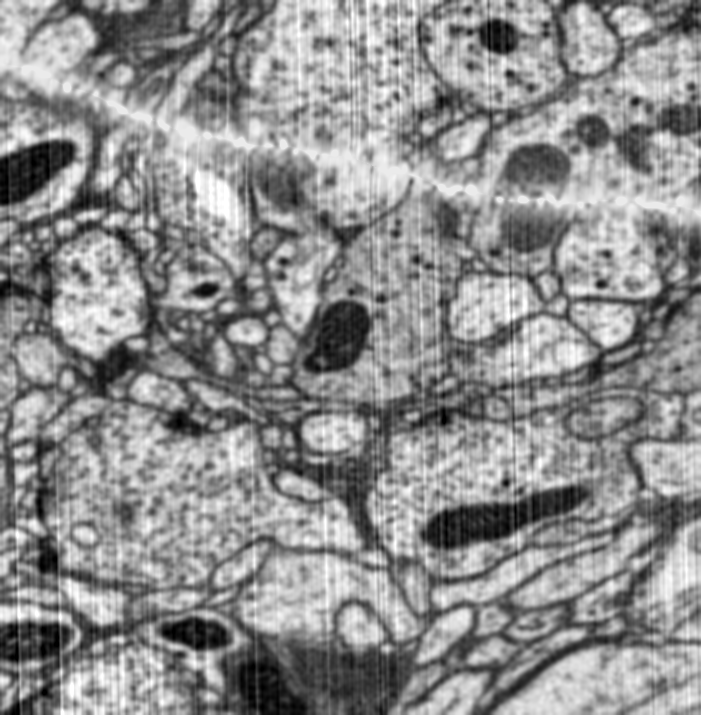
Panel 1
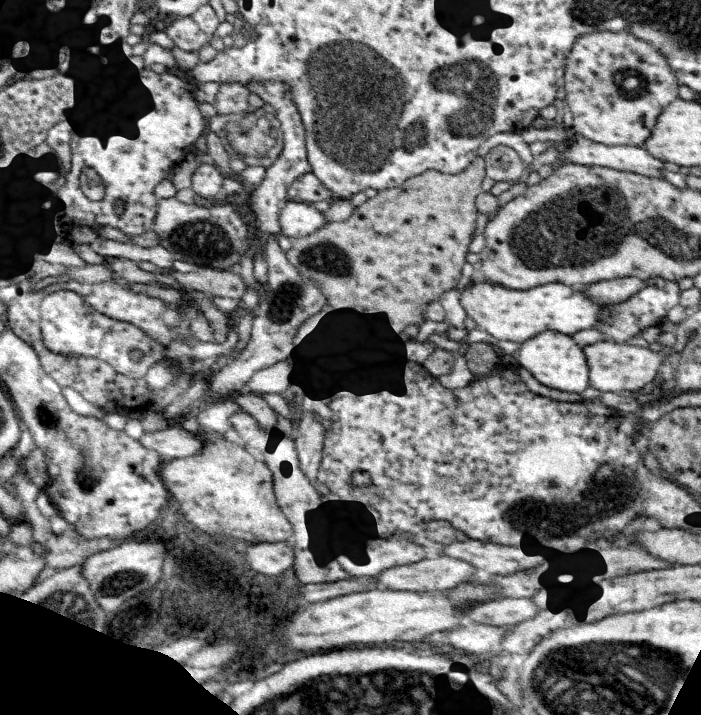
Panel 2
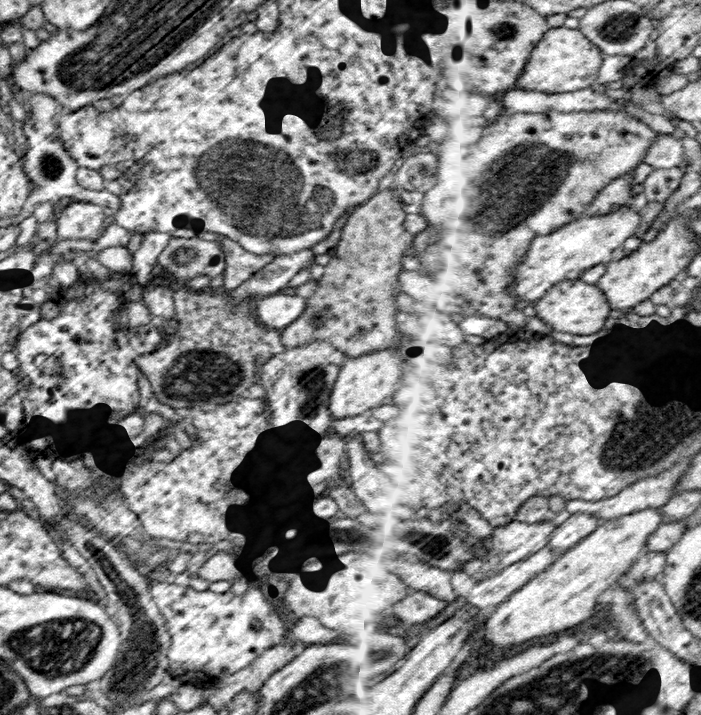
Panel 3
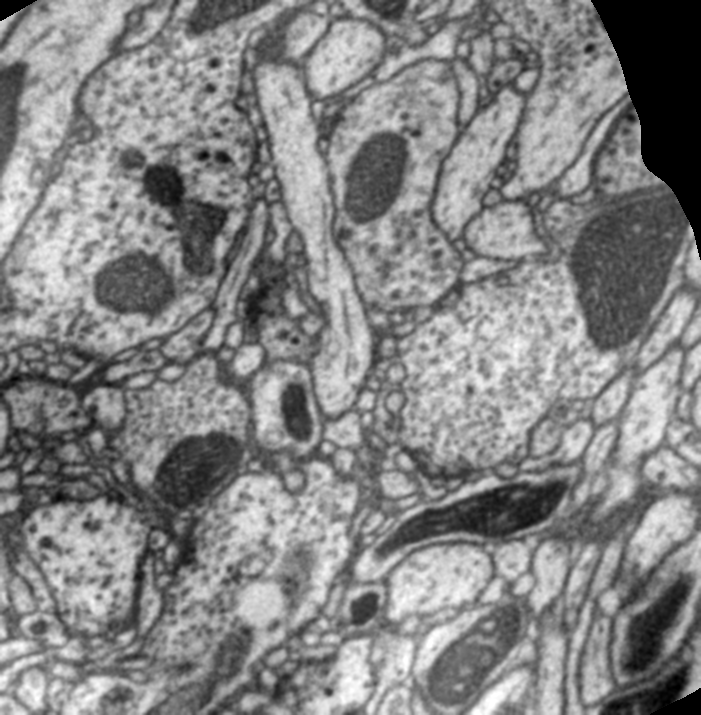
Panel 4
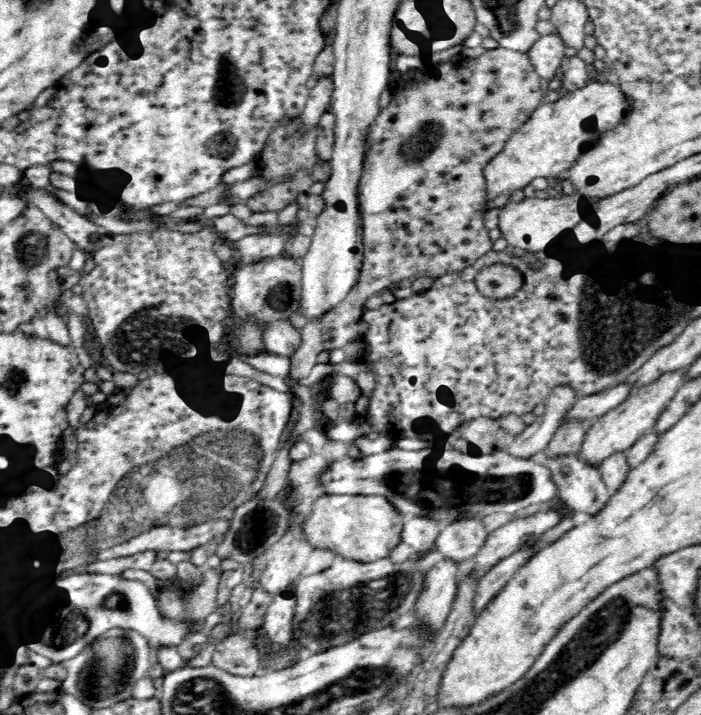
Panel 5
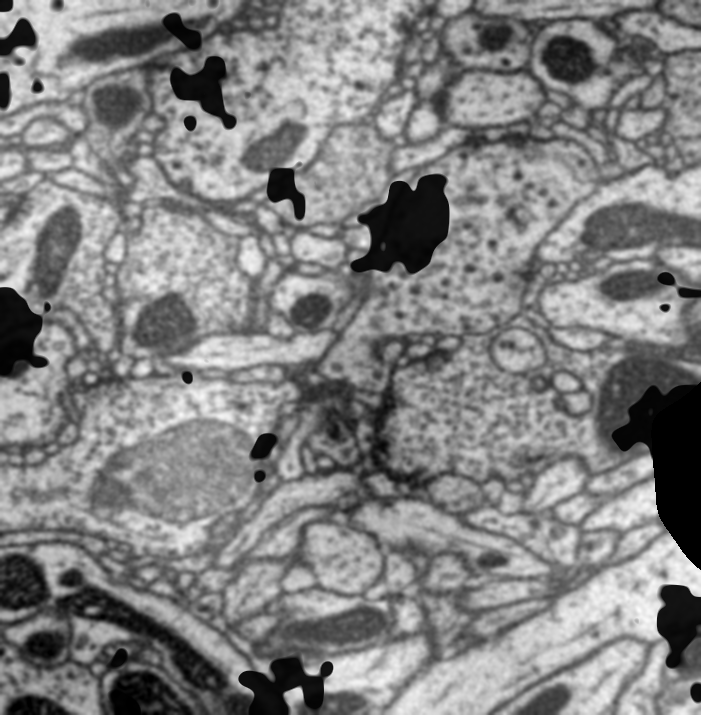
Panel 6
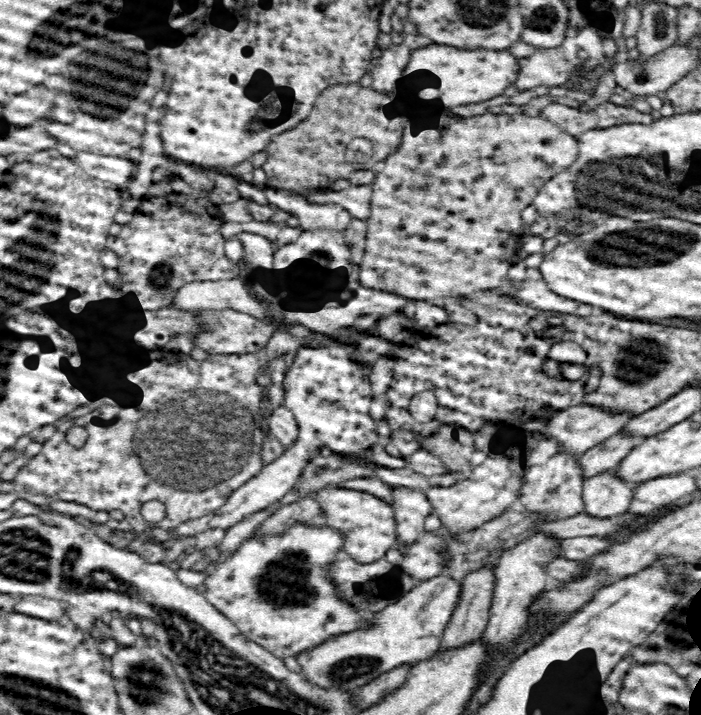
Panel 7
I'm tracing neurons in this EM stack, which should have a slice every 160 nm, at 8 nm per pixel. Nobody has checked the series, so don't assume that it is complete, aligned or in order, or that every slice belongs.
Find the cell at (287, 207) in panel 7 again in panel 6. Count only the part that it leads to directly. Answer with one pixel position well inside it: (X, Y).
(307, 249)

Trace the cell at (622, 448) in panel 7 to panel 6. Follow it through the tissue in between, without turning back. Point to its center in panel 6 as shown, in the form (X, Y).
(571, 511)

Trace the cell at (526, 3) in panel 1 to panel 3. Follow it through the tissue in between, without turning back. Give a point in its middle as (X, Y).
(487, 41)

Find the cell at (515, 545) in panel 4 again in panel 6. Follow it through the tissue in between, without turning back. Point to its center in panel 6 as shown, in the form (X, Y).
(397, 572)

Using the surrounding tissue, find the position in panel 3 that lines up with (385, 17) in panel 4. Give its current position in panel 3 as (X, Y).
(596, 58)

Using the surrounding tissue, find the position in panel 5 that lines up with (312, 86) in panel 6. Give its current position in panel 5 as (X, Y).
(237, 64)

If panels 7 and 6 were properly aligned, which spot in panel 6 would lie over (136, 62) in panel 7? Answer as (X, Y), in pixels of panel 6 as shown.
(146, 85)

